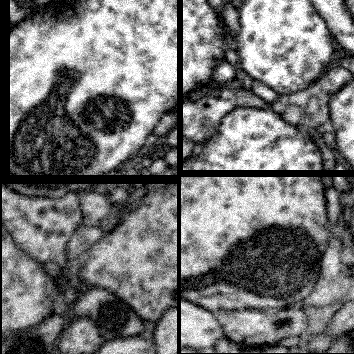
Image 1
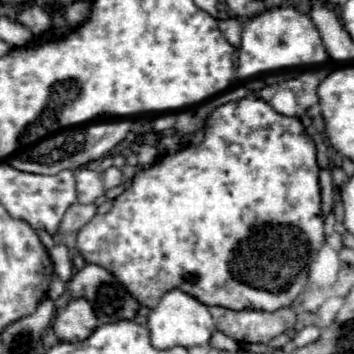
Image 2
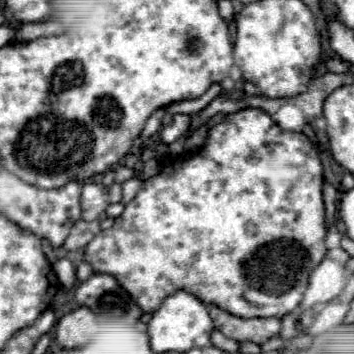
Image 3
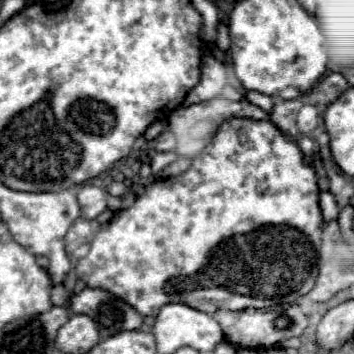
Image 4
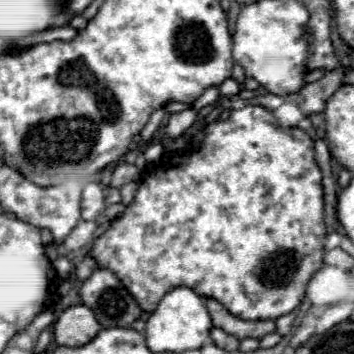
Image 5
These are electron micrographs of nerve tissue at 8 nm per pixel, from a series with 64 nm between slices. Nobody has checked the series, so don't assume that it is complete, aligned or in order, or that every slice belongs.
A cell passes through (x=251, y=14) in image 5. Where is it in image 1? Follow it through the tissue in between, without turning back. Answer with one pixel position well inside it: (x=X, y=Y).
(x=284, y=42)

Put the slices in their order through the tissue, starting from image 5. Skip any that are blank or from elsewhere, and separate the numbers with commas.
5, 3, 2, 1, 4

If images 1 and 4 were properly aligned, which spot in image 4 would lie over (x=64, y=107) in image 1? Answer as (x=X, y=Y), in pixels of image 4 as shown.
(x=54, y=110)

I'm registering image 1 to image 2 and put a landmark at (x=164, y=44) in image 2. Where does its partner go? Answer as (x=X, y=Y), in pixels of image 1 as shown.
(x=170, y=26)

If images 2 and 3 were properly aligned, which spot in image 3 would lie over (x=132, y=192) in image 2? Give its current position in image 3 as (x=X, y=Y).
(x=136, y=206)

